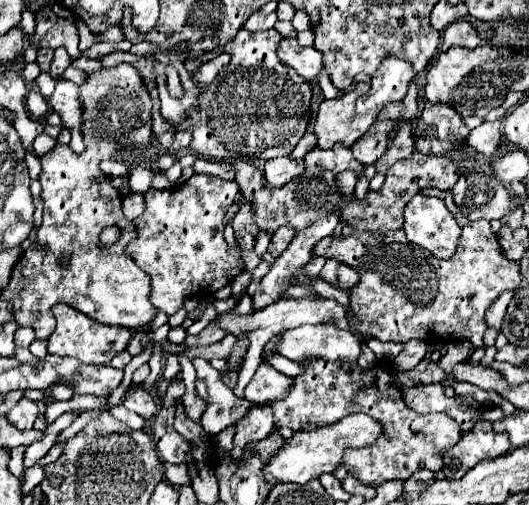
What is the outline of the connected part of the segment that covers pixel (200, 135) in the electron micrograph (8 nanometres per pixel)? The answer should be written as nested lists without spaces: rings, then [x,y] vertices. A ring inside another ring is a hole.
[[[241,29],[229,45],[221,47],[221,53],[227,53],[231,57],[229,65],[225,65],[219,71],[219,77],[215,77],[199,93],[197,105],[189,109],[185,121],[179,125],[165,123],[159,113],[159,97],[153,73],[155,61],[147,59],[143,67],[143,57],[133,55],[131,61],[123,63],[137,65],[137,69],[141,71],[139,75],[149,89],[153,101],[153,133],[159,135],[167,129],[189,129],[193,133],[189,149],[205,159],[229,159],[233,153],[267,161],[271,157],[281,157],[281,153],[291,153],[297,141],[305,135],[307,123],[311,119],[309,103],[313,97],[313,89],[295,69],[279,61],[279,41],[281,35],[273,29],[257,33]]]

